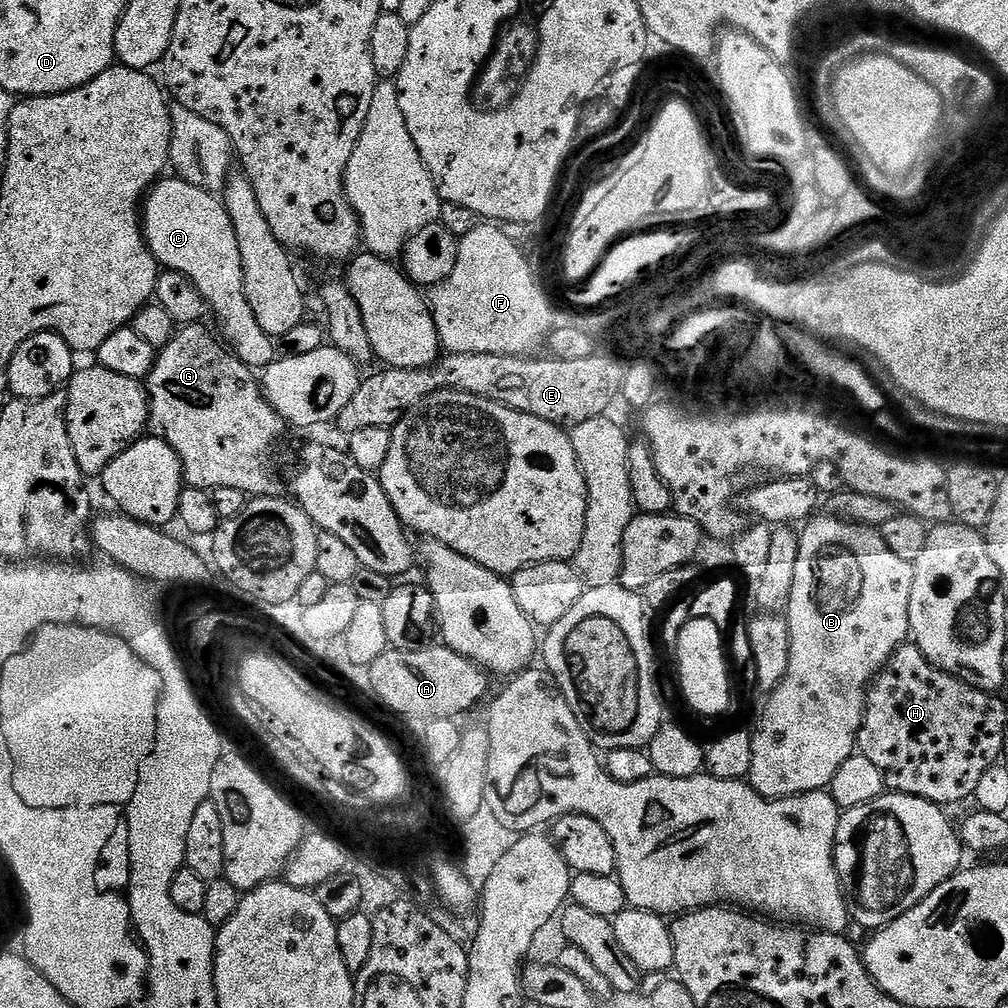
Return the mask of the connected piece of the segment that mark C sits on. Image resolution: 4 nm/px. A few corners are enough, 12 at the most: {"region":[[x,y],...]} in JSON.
{"region":[[164,178],[142,204],[157,265],[180,272],[253,370],[278,356],[245,296],[223,201]]}

